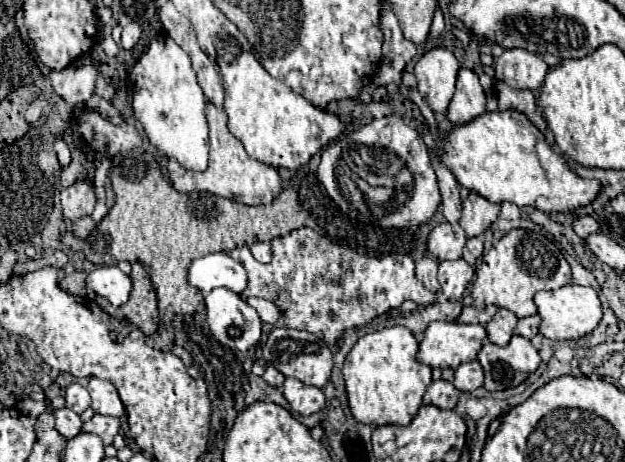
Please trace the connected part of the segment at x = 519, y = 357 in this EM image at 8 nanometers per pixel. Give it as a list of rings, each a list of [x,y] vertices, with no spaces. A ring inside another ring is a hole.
[[[513,335],[505,347],[485,341],[477,359],[485,369],[485,387],[489,391],[503,391],[523,383],[541,363],[539,351],[521,335]]]

